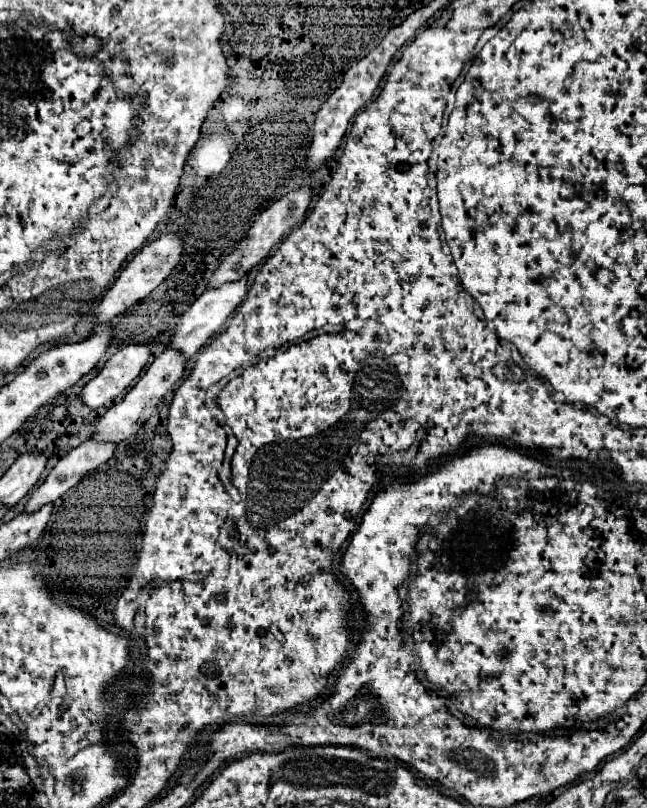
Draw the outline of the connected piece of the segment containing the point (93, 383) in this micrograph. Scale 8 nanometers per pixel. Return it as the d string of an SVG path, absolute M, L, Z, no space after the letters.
M129 343L113 353L103 369L83 387L81 397L91 409L99 409L123 395L133 381L139 377L143 367L151 357L151 347L147 343Z

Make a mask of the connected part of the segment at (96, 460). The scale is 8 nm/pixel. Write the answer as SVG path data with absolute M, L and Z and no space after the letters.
M89 439L79 447L63 455L57 465L49 471L47 479L33 491L25 505L25 511L35 511L39 505L57 501L63 493L75 487L87 473L95 471L99 465L107 463L117 449L117 443Z

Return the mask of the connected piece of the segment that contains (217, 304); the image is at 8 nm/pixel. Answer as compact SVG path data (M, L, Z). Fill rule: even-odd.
M247 275L237 279L237 281L229 281L229 283L223 283L215 289L207 289L179 319L173 335L171 335L171 347L179 349L179 351L185 351L185 357L187 359L193 359L201 347L215 335L221 331L221 327L227 323L227 319L231 317L231 313L245 301L245 295L247 295Z

